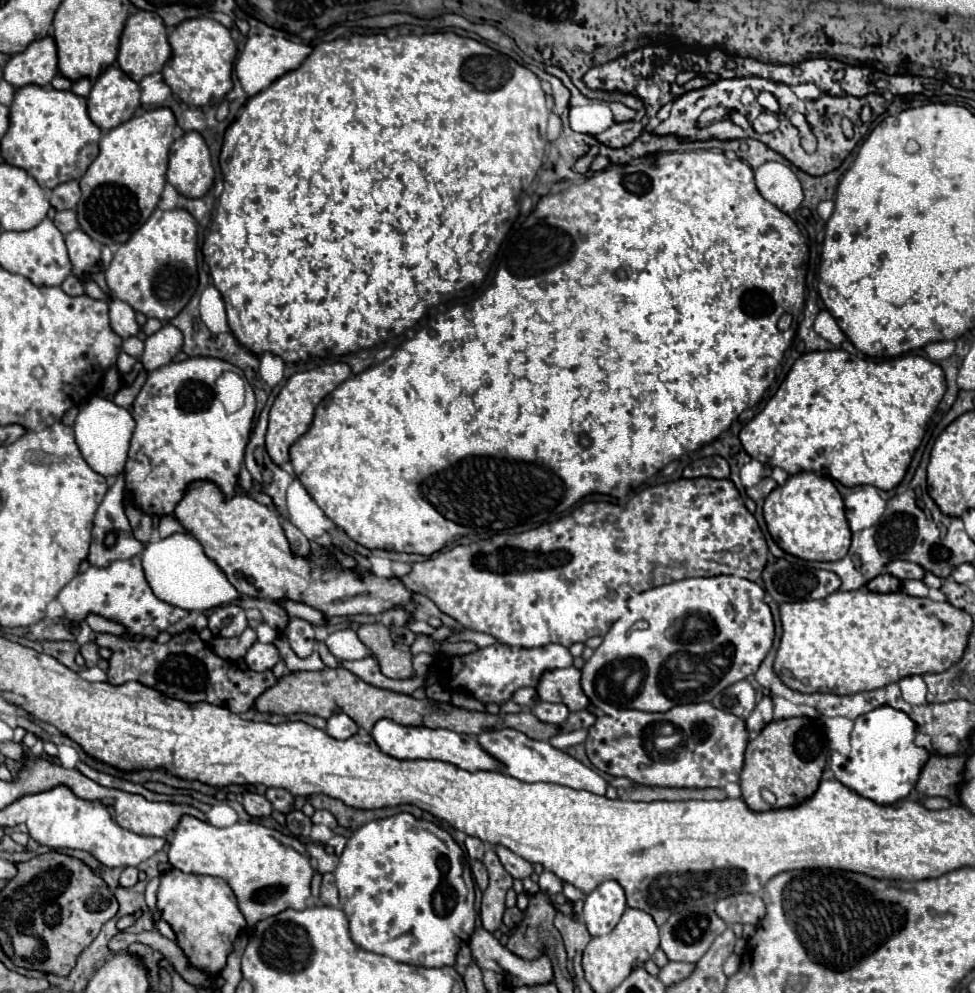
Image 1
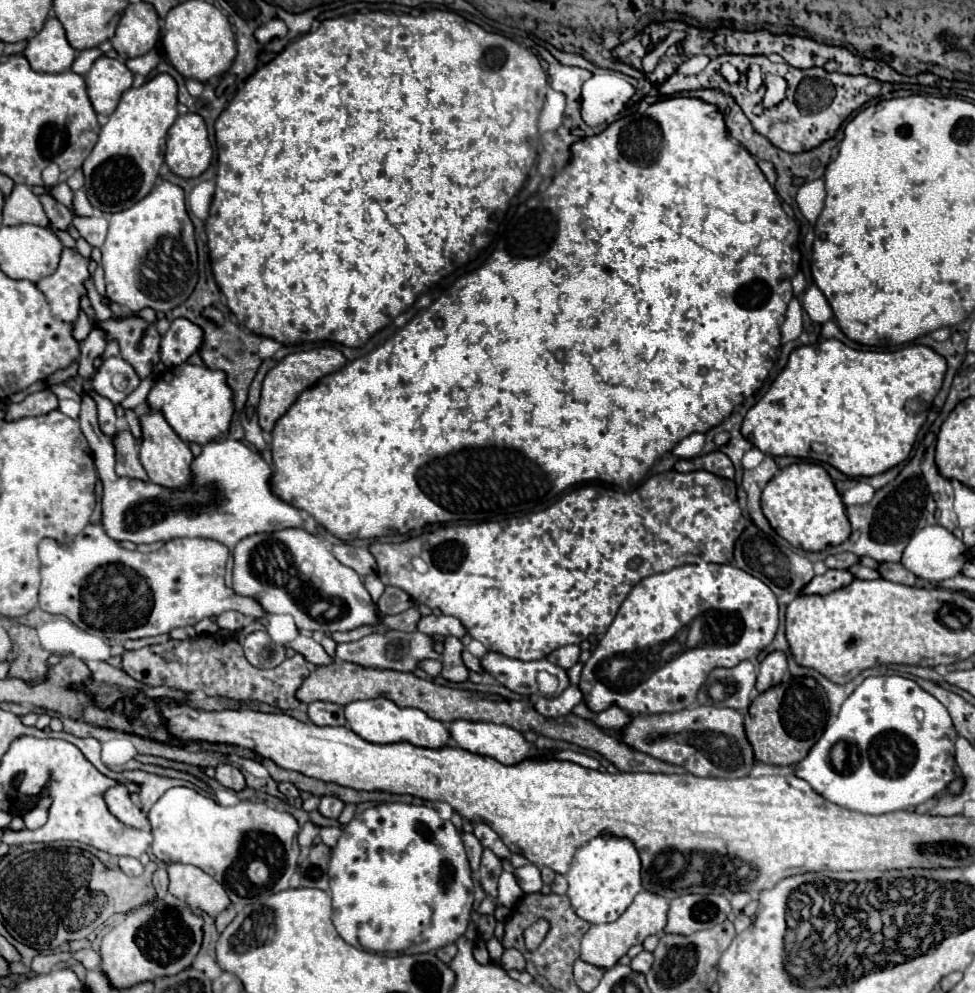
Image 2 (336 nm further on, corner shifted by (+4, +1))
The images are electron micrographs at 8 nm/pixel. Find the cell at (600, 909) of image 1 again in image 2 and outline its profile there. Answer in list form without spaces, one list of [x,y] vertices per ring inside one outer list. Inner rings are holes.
[[[595,836],[593,840],[581,842],[573,852],[565,878],[569,884],[567,896],[575,914],[589,924],[617,920],[643,890],[639,852],[629,838],[619,836]]]

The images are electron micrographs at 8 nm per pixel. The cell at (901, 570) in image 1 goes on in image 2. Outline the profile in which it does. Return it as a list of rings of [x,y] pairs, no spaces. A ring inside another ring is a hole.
[[[839,552],[839,554],[833,554],[833,556],[827,556],[825,560],[823,560],[823,564],[827,566],[827,568],[845,568],[845,570],[849,570],[851,566],[855,566],[857,564],[857,556],[855,554],[851,554],[851,552]]]

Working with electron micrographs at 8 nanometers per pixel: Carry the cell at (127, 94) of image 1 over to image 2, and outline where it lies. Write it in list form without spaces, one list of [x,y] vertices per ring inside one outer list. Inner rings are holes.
[[[101,56],[87,74],[87,94],[97,114],[111,114],[121,94],[131,88],[133,72],[115,58]]]

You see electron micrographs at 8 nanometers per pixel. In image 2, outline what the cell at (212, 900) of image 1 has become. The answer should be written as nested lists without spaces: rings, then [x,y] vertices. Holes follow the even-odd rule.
[[[189,864],[169,866],[169,892],[175,898],[187,898],[191,910],[205,910],[211,916],[217,916],[231,902],[219,882]]]

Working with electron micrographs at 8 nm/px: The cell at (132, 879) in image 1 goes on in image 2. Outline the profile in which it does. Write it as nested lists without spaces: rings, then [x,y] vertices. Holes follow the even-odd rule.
[[[129,856],[119,858],[119,868],[121,868],[127,876],[141,876],[141,872],[143,872],[143,864],[141,864],[137,858],[129,858]]]

